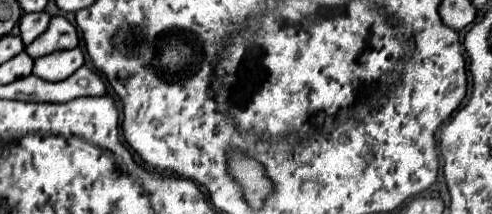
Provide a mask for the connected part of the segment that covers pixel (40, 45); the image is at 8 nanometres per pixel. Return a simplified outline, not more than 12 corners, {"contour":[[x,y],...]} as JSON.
{"contour":[[63,16],[51,18],[25,52],[41,58],[79,44],[77,30]]}

